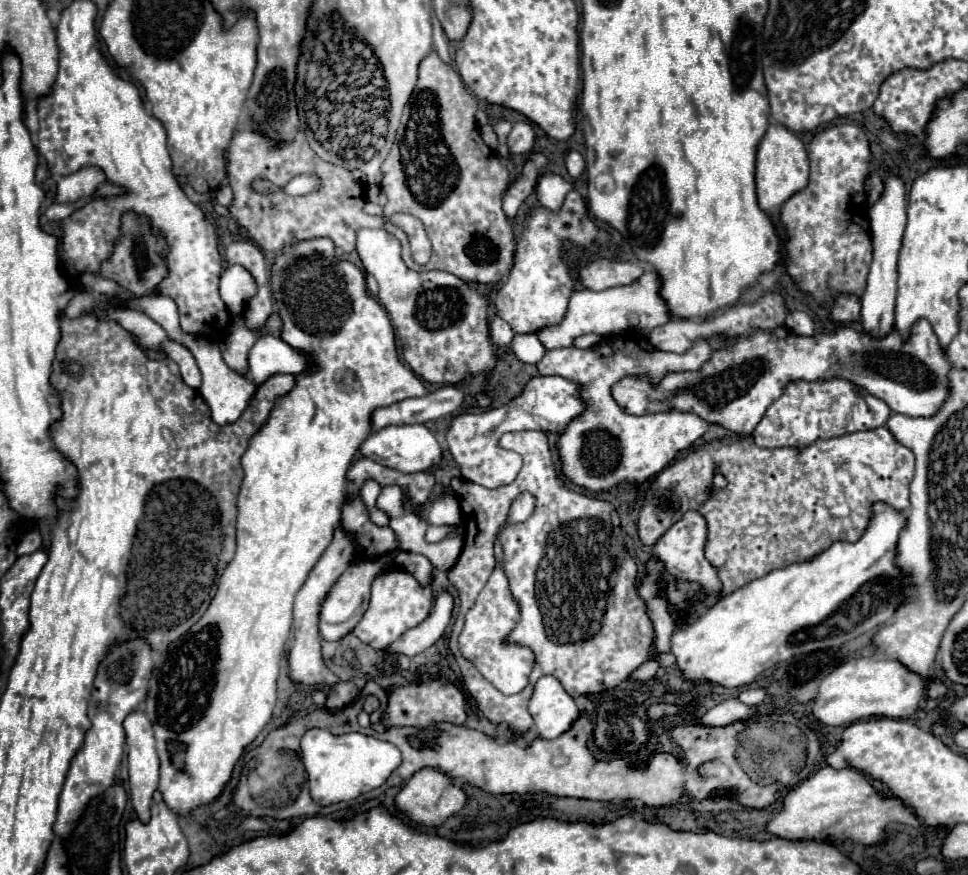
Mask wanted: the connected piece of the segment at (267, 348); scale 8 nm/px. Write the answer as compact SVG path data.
M261 336L257 338L257 342L253 344L253 348L249 350L249 376L253 378L253 382L259 386L261 382L265 382L269 376L273 374L301 374L301 372L311 372L313 366L307 362L307 356L297 352L295 348L291 348L289 344L285 344L281 338L277 336Z

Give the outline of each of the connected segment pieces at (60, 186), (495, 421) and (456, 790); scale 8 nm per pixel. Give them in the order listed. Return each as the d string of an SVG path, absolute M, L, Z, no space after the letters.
M85 166L73 174L67 174L57 182L57 202L75 202L85 198L105 180L103 170L97 166Z
M535 376L525 384L523 392L509 404L479 414L457 416L447 430L447 444L465 480L481 484L485 488L499 488L513 482L523 464L519 454L497 448L497 440L501 434L513 430L543 430L561 434L567 424L583 412L585 400L581 398L577 382L569 382L561 376Z
M423 768L419 770L403 788L401 792L395 796L395 806L397 810L401 810L405 816L409 816L409 820L413 820L415 824L423 824L429 828L437 828L441 826L449 816L457 814L463 806L465 806L465 792L461 790L461 786L453 784L445 774L441 774L439 770L433 768Z

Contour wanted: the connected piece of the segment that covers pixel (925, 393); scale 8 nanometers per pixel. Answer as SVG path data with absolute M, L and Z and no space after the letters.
M923 318L913 324L907 340L897 332L897 328L893 328L883 338L875 338L867 334L865 330L855 330L851 326L837 326L831 334L819 332L813 336L789 334L789 328L779 326L773 332L755 330L747 336L737 336L731 348L725 346L725 348L713 350L709 362L705 362L705 366L701 366L701 370L697 372L669 372L665 378L661 378L659 384L651 384L649 378L645 376L637 376L637 378L625 376L621 378L621 382L615 382L611 386L611 396L627 414L633 414L633 416L645 416L645 414L669 412L669 410L693 412L705 422L719 424L737 436L749 436L755 430L755 426L761 422L769 404L775 402L785 392L785 386L795 380L813 382L813 380L843 378L847 382L853 382L859 388L865 388L875 398L881 398L891 408L891 412L907 414L913 418L933 416L949 394L949 382L947 382L949 368L951 366L947 362L947 356L941 350L931 324Z

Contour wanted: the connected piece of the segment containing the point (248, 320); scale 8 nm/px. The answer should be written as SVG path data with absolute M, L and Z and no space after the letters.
M259 286L257 294L253 296L253 302L249 302L249 310L245 310L243 320L245 326L249 326L249 330L257 328L257 324L263 324L269 314L273 314L273 300L271 300L271 292L267 286Z

